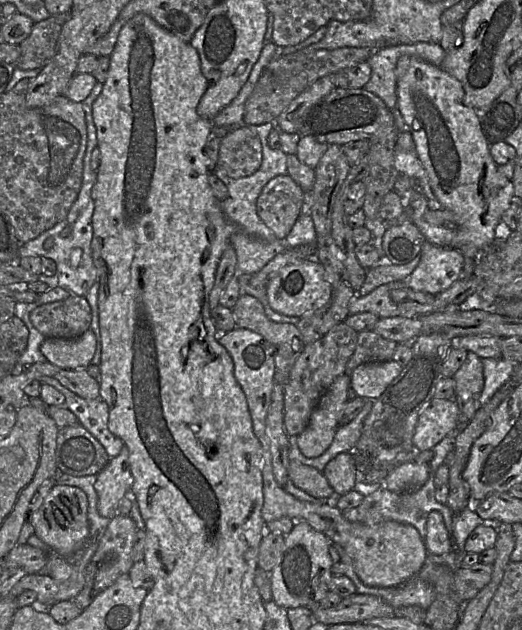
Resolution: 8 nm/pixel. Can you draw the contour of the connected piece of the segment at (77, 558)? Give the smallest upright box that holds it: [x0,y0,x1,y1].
[27,472,111,602]

